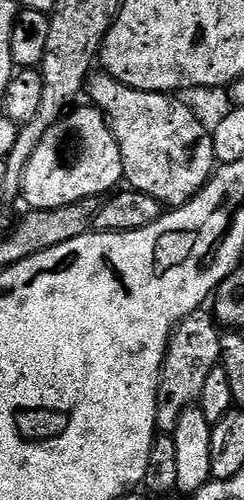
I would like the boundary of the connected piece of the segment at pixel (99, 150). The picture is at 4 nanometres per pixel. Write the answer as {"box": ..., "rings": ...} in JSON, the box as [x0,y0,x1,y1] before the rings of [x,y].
{"box":[21,107,125,209],"rings":[[[74,107],[68,114],[62,116],[59,122],[55,122],[55,126],[51,126],[51,130],[43,134],[43,142],[39,142],[35,154],[31,154],[31,162],[27,162],[27,170],[23,174],[21,187],[24,203],[29,203],[30,209],[58,208],[67,206],[71,202],[101,198],[112,193],[122,183],[125,175],[123,158],[119,154],[119,146],[109,129],[109,121],[97,111],[96,107],[81,107]]]}

